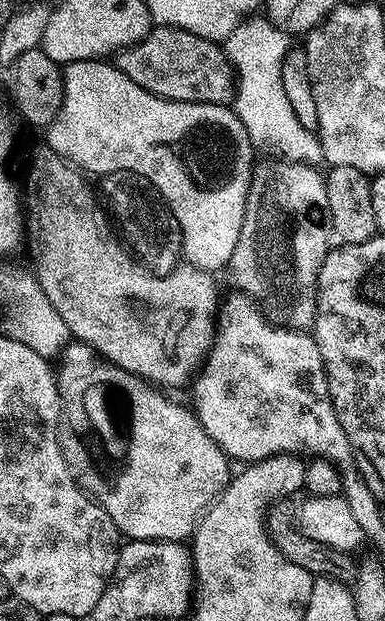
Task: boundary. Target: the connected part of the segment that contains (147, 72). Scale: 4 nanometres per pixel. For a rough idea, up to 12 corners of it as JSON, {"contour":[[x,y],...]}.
{"contour":[[152,26],[118,52],[157,97],[227,105],[237,76],[224,48]]}

